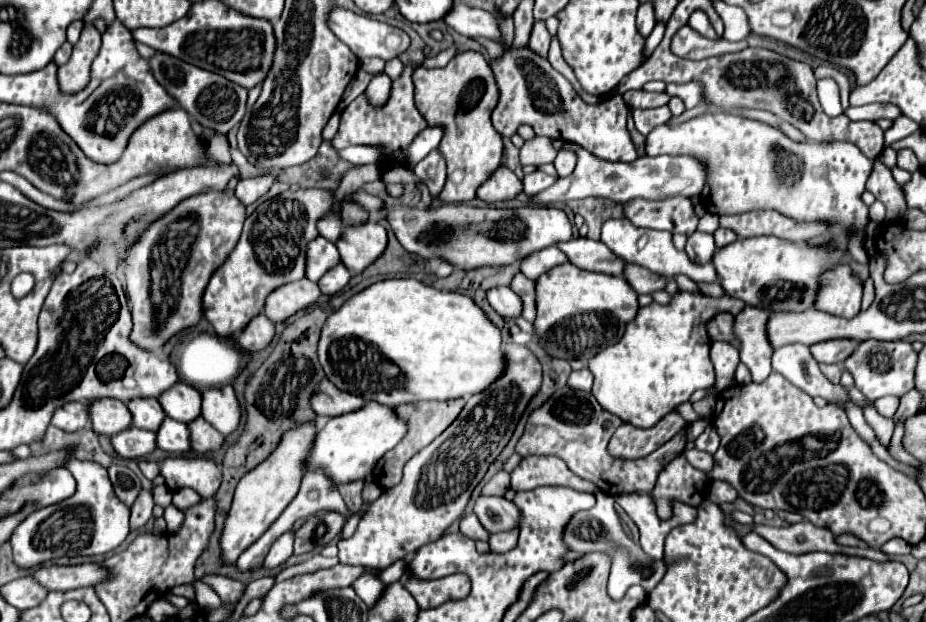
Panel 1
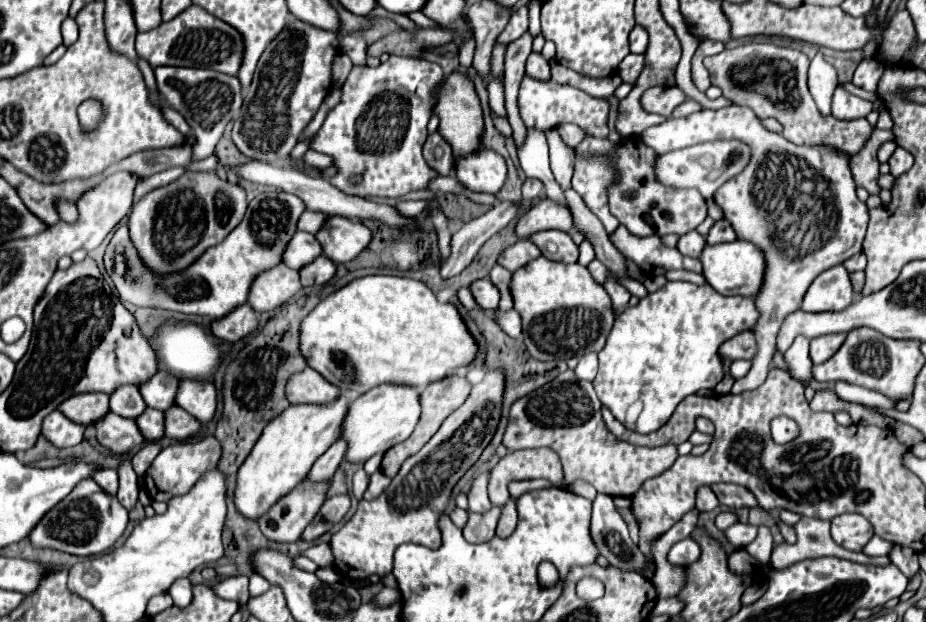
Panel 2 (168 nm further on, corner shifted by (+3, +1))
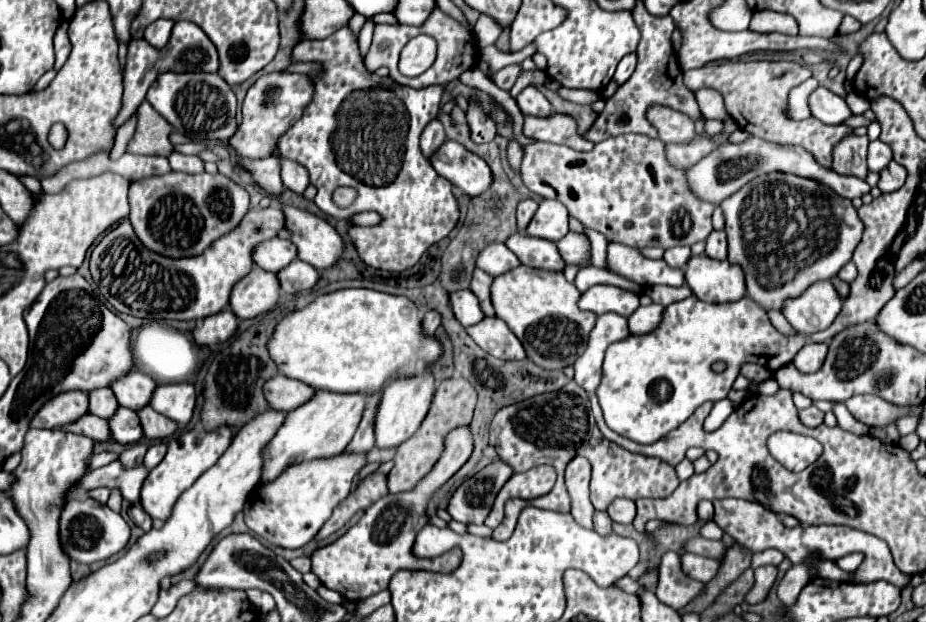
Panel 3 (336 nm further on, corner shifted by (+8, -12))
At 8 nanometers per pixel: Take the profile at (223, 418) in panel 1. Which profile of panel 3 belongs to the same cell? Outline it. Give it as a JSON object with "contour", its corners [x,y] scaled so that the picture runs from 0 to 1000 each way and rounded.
{"contour":[[[206,616],[172,619],[167,625],[167,638],[163,641],[163,654],[167,661],[191,677],[193,683],[202,683],[208,674],[211,651],[213,651],[213,632]]]}

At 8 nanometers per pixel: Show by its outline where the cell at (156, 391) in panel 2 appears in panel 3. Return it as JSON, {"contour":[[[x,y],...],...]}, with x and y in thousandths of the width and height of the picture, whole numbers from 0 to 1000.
{"contour":[[[141,596],[133,606],[133,613],[124,613],[124,619],[120,619],[129,651],[144,661],[150,661],[163,648],[167,622],[170,616],[150,596]]]}

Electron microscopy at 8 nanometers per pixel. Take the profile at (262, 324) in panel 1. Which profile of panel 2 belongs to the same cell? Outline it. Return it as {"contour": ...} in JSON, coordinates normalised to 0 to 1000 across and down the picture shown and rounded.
{"contour":[[[261,489],[259,495],[253,495],[248,508],[242,508],[242,514],[229,514],[227,531],[238,547],[255,550],[270,537],[276,527],[276,521],[279,521],[276,502],[268,489]]]}

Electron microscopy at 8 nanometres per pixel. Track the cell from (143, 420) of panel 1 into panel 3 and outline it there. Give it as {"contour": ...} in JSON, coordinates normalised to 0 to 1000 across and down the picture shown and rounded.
{"contour":[[[103,625],[103,632],[96,632],[96,645],[98,645],[98,664],[109,674],[116,674],[116,677],[129,658],[129,648],[120,625]]]}

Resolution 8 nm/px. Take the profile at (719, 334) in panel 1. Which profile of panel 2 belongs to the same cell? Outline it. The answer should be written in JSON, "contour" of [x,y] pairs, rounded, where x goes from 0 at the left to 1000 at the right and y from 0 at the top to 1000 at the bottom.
{"contour":[[[801,534],[801,537],[793,540],[790,547],[784,547],[778,556],[778,569],[788,579],[797,579],[797,576],[812,579],[816,572],[816,547],[814,547],[812,534]]]}

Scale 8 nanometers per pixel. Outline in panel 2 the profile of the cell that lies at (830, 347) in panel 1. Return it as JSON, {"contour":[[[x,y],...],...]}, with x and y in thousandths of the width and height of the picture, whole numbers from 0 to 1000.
{"contour":[[[894,537],[894,540],[883,540],[881,547],[875,547],[875,579],[879,585],[892,582],[903,569],[903,563],[909,556],[914,537]]]}

